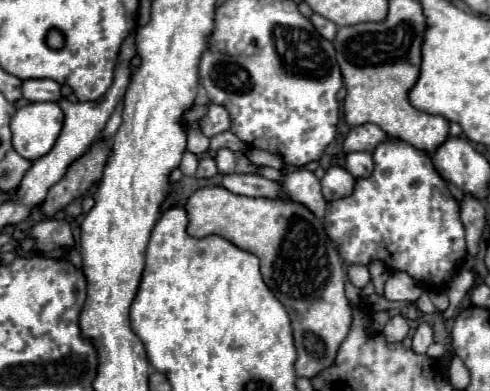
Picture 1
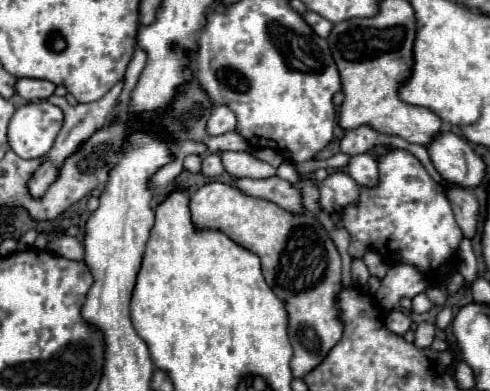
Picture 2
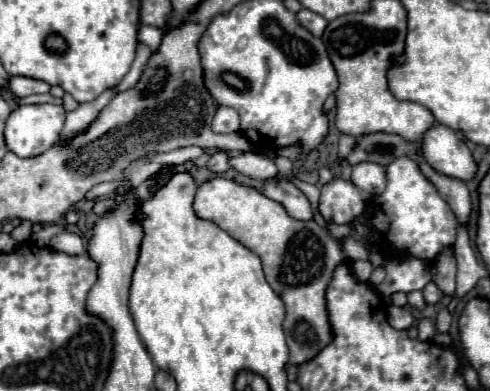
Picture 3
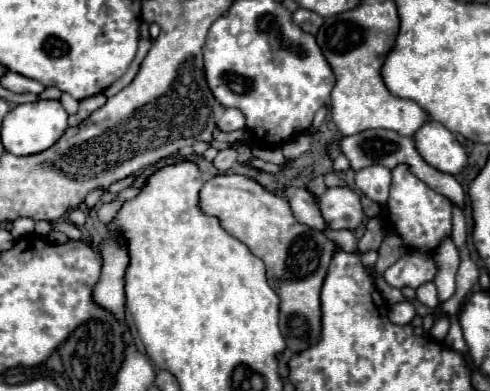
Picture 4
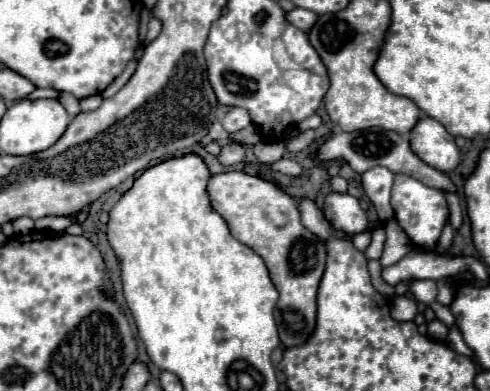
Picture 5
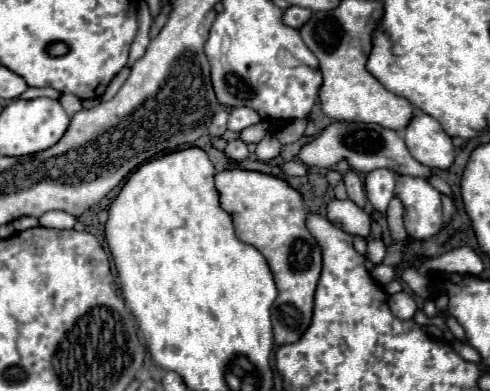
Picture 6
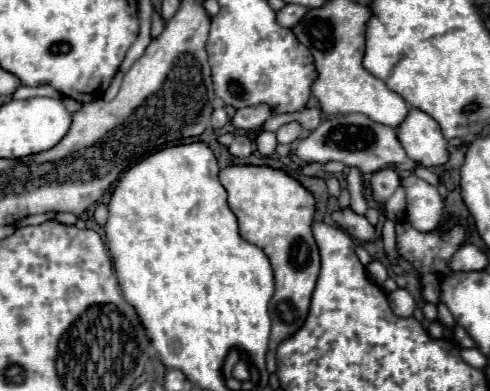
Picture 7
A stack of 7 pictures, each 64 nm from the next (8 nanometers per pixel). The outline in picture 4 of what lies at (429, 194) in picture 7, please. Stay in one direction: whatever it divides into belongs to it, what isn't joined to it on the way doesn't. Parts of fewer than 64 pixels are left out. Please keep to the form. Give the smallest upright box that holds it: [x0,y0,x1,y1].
[388,164,452,254]

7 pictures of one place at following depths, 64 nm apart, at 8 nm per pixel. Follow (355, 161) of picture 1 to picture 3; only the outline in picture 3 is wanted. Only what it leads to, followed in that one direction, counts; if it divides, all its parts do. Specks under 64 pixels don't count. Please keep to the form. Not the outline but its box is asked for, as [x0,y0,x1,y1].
[352,162,386,194]

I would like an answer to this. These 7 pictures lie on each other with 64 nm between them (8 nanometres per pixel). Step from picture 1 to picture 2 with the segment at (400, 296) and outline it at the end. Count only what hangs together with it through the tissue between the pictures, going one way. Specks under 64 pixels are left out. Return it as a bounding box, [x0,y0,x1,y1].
[376,264,428,310]

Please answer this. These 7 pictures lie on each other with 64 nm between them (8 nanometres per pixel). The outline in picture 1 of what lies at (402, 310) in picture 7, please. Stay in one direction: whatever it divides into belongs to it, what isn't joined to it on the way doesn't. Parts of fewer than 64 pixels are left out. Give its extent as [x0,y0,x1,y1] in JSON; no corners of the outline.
[382,316,410,342]

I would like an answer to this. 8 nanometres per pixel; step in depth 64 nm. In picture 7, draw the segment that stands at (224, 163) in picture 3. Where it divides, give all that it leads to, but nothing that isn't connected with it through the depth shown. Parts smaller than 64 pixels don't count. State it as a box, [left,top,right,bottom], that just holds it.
[228,134,252,158]

